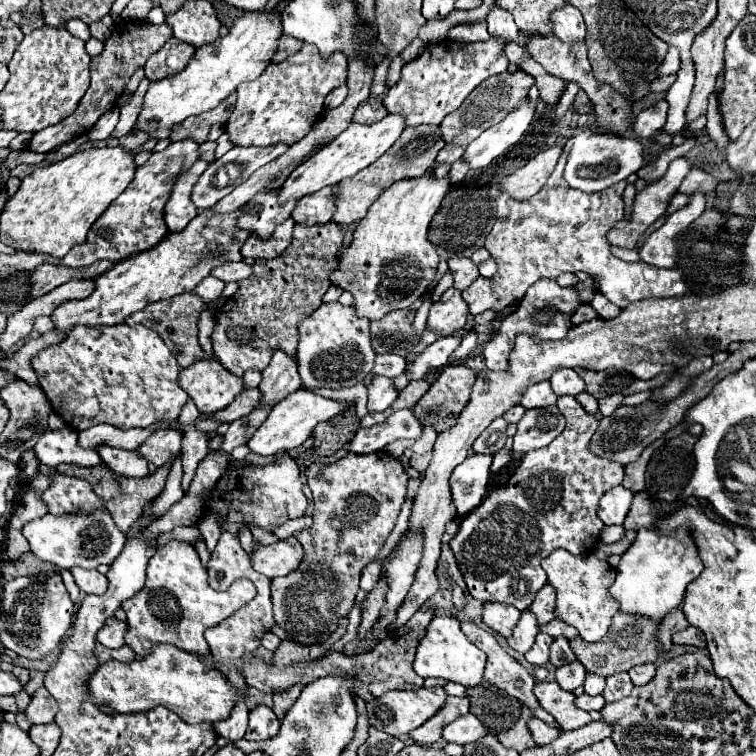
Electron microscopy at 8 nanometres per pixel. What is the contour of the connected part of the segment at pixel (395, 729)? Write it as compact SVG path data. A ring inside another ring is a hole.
M420 687L414 691L388 691L382 697L368 703L368 719L372 727L386 731L392 737L400 737L418 729L422 723L434 717L442 707L444 699L446 699L446 693L442 687Z

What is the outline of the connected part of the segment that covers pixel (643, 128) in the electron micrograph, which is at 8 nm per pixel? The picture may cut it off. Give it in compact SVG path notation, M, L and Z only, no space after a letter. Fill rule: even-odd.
M658 101L654 107L644 109L636 117L636 121L632 125L634 135L636 137L644 137L644 139L652 137L656 131L660 131L664 127L664 123L666 123L666 111L668 111L666 101Z

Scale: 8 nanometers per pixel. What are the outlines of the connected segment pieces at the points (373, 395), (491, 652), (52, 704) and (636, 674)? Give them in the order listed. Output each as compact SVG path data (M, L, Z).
M374 377L368 385L368 411L384 411L398 399L398 389L390 377Z
M466 619L466 621L462 621L460 623L460 627L462 627L462 631L464 631L464 635L478 647L478 649L482 649L486 655L488 655L488 661L486 661L486 669L484 669L484 679L488 681L488 683L492 683L492 685L496 685L498 689L504 689L508 695L512 695L512 697L516 697L516 699L520 699L524 705L528 705L532 711L534 711L534 717L538 717L538 719L542 719L542 721L546 721L548 725L554 725L556 727L556 723L554 723L554 719L538 705L538 699L534 697L534 693L532 693L532 675L506 651L506 649L502 649L500 647L500 643L494 639L494 635L490 635L488 631L484 631L484 629L480 629L474 621L470 621L470 619Z
M40 687L40 689L32 695L32 701L30 701L30 705L26 707L24 715L26 715L26 719L28 719L32 725L42 725L42 723L52 723L56 711L58 711L56 699L54 699L44 687Z
M644 663L644 665L636 665L628 671L630 679L634 685L646 685L656 673L656 665L654 663Z

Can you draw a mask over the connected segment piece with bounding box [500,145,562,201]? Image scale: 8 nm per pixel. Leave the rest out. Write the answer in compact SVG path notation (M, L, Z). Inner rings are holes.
M558 145L548 147L546 151L538 153L526 165L522 165L520 169L516 169L514 173L504 177L504 181L500 183L502 193L506 193L518 201L530 199L544 187L546 179L554 171L560 155L562 155L562 147L558 147Z

